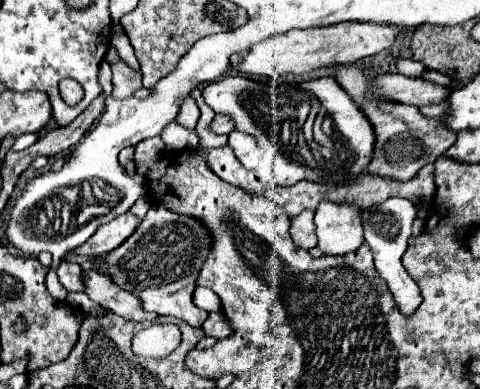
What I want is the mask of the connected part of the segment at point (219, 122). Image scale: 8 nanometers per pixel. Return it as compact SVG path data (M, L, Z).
M215 115L212 123L210 123L210 131L212 133L222 133L222 135L226 135L226 133L230 133L234 127L232 127L232 121L228 119L228 117L224 117L224 115Z

